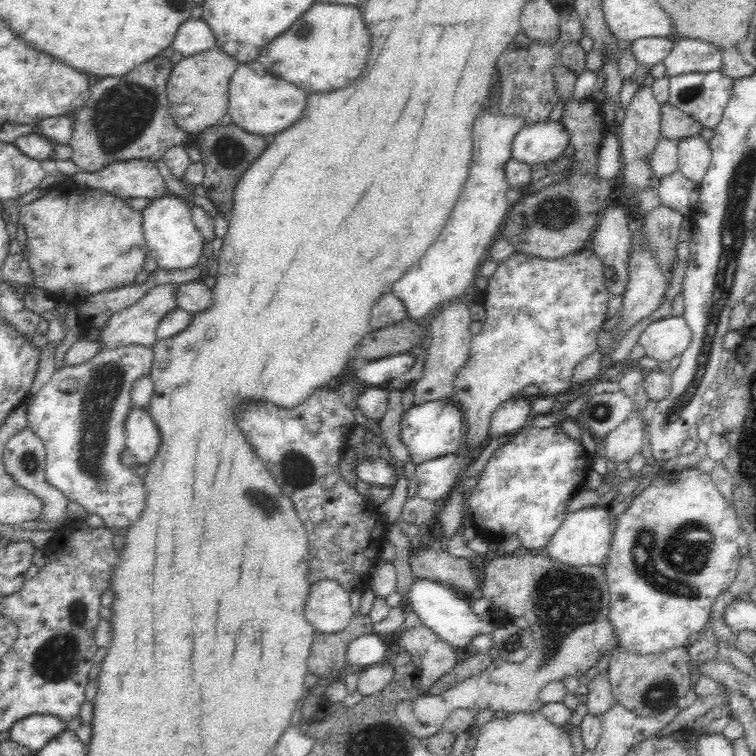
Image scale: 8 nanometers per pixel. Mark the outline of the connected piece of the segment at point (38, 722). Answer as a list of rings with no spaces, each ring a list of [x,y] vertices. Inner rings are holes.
[[[30,715],[23,720],[18,720],[10,728],[10,741],[30,749],[30,752],[37,752],[52,738],[59,733],[67,731],[67,722],[58,720],[52,715]]]

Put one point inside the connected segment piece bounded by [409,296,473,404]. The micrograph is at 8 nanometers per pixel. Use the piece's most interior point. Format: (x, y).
(449, 349)

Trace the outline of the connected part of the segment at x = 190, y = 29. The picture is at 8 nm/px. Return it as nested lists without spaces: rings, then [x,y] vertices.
[[[186,19],[175,34],[172,48],[182,56],[190,56],[198,52],[204,52],[215,46],[212,29],[204,19]]]

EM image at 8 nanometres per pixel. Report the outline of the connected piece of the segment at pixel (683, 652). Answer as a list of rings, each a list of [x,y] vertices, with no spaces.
[[[622,647],[612,648],[608,678],[611,694],[616,704],[629,712],[640,716],[656,716],[678,704],[693,689],[693,676],[689,670],[689,650],[687,647],[671,648],[656,654],[639,656],[638,653],[626,651]]]

